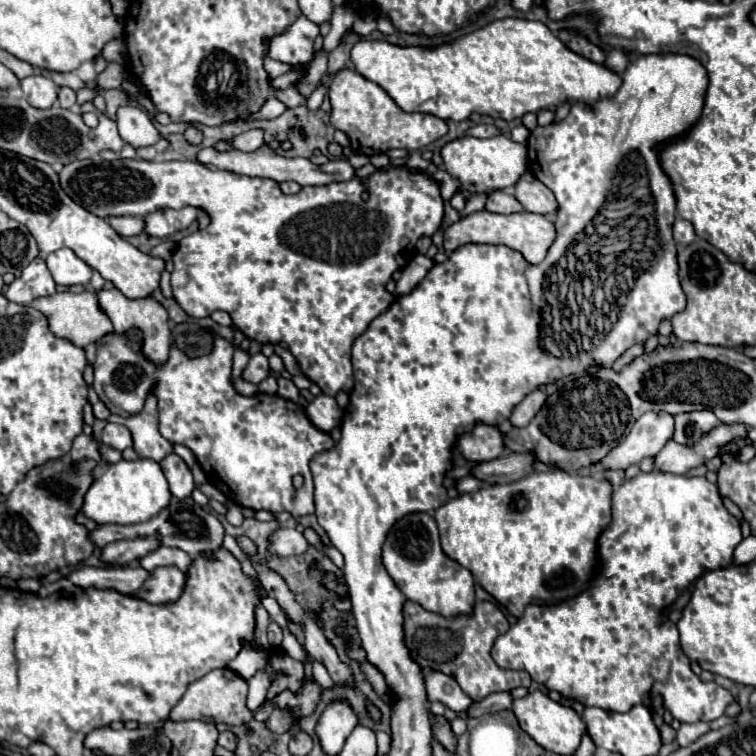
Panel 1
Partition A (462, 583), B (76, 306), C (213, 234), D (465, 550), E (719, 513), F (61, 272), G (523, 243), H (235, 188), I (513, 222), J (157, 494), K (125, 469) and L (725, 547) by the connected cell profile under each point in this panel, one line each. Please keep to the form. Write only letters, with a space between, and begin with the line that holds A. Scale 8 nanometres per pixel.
A
B
C H
D
E L
F
G I
J K

